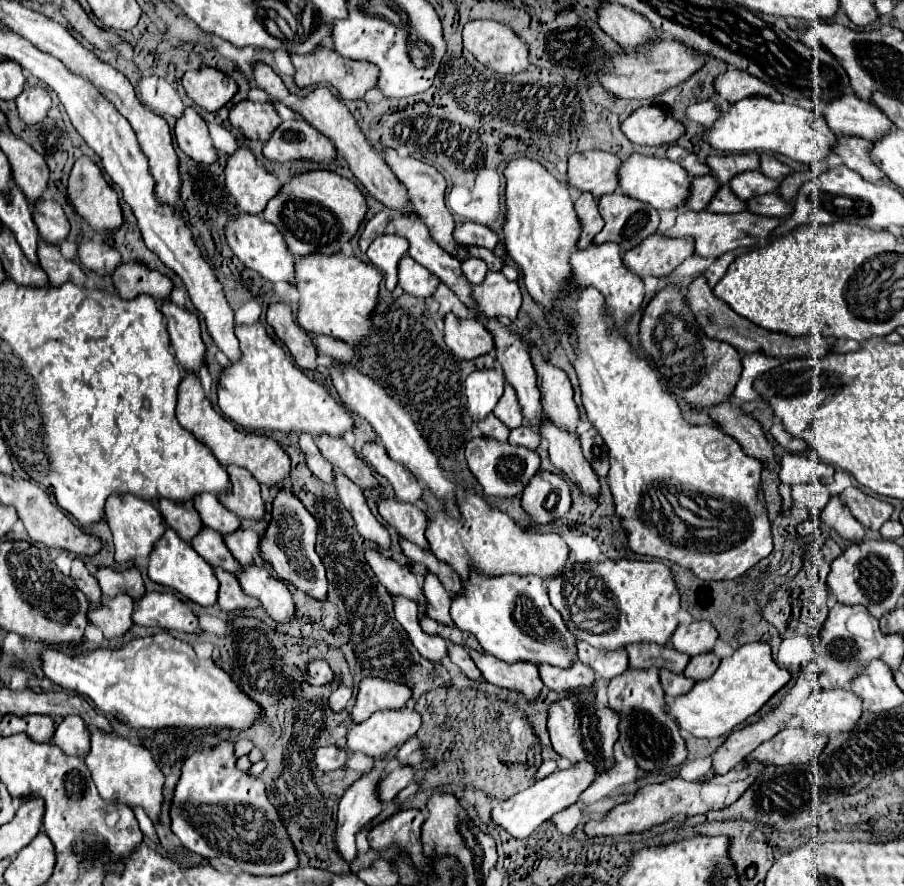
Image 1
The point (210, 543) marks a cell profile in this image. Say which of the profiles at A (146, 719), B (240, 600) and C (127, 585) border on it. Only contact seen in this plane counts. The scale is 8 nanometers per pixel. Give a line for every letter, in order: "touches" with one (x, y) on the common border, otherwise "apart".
A: apart
B: touches (225, 570)
C: apart

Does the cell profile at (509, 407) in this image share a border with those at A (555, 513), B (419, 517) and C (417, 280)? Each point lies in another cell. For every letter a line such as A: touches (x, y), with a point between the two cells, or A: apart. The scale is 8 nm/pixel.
A: apart
B: apart
C: apart

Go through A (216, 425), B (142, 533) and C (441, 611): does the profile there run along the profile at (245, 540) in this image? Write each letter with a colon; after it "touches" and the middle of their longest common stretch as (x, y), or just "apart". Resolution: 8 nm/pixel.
A: apart
B: apart
C: apart

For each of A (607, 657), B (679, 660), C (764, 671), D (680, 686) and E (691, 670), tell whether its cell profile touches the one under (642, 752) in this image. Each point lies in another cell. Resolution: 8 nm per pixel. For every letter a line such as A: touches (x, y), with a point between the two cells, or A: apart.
A: touches (618, 675)
B: touches (643, 669)
C: touches (671, 715)
D: touches (661, 685)
E: apart

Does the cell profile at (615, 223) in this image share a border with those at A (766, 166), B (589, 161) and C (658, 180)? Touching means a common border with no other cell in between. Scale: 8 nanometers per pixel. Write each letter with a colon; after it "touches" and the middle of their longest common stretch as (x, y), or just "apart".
A: apart
B: touches (607, 193)
C: touches (638, 199)

